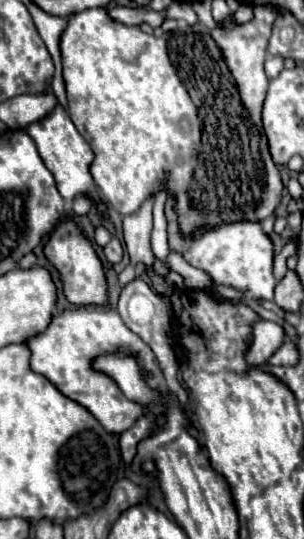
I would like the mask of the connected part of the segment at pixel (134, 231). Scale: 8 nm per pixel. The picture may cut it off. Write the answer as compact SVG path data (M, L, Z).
M148 198L138 212L128 214L124 218L124 244L130 256L130 262L134 260L134 266L138 262L152 266L154 254L150 250L150 232L152 232L152 202L154 198Z

